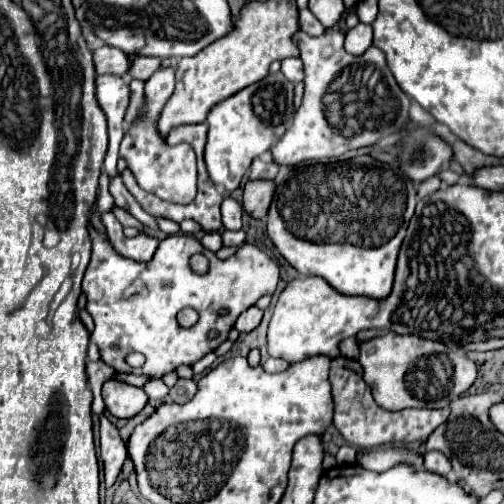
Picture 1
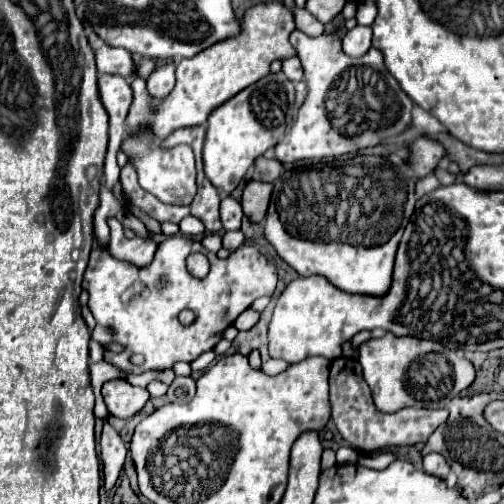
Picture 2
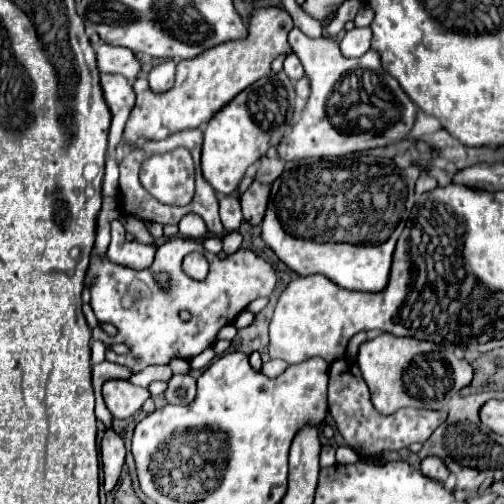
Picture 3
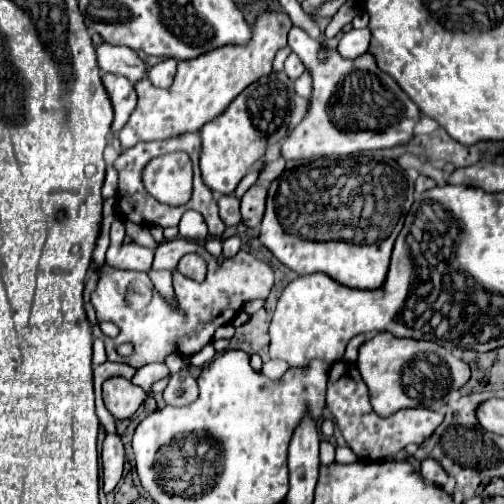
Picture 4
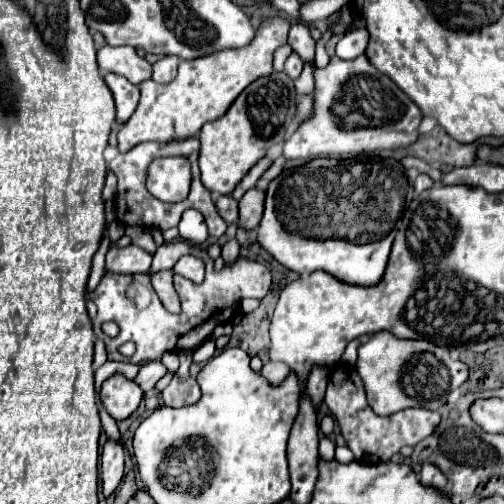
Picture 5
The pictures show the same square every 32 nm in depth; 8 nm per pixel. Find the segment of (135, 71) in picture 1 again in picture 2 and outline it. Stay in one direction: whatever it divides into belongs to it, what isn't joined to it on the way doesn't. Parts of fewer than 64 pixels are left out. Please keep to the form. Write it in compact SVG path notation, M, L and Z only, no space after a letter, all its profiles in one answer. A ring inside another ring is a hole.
M140 58L136 62L136 76L146 80L154 72L154 68L156 68L156 60L154 58Z

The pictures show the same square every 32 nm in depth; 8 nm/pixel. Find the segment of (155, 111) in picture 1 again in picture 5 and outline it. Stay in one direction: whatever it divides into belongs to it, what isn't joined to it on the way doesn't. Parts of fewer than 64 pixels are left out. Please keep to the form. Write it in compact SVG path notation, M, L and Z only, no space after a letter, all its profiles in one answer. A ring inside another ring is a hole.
M162 56L152 66L152 80L156 84L170 84L174 80L174 76L176 76L178 64L180 64L178 56ZM166 156L166 158L156 158L148 166L146 188L158 200L176 204L188 198L190 180L192 180L192 172L188 158Z

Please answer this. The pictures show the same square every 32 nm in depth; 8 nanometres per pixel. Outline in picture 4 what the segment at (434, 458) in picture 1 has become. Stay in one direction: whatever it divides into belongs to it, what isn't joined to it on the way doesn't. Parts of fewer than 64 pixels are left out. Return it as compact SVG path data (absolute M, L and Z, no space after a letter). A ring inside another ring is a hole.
M428 458L428 460L422 462L420 474L424 476L424 480L434 482L438 486L444 486L446 484L446 478L448 478L448 474L444 472L444 468L440 468L440 464L436 464L436 460L432 460L432 458Z

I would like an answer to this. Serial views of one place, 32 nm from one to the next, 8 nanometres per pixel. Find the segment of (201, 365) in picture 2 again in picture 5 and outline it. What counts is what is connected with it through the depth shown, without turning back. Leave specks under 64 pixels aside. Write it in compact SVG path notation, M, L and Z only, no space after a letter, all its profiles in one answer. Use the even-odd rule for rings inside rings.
M210 338L210 340L206 340L198 350L194 350L192 360L194 360L196 364L204 364L204 362L208 362L214 354L216 354L216 346L214 346L214 338Z

